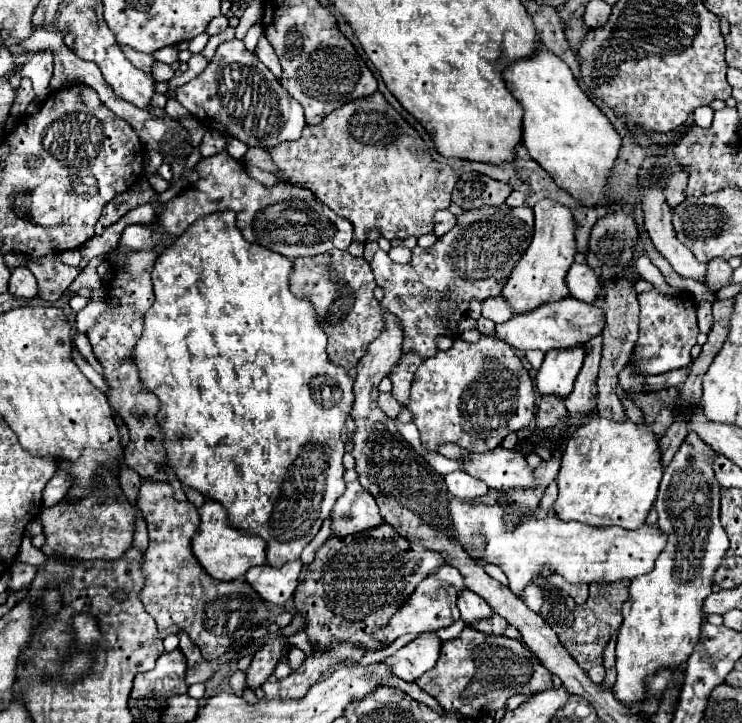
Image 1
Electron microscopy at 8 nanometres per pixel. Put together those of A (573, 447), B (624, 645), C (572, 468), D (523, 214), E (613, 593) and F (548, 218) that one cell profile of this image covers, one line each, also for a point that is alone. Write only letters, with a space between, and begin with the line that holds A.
A C
B
D
E
F

